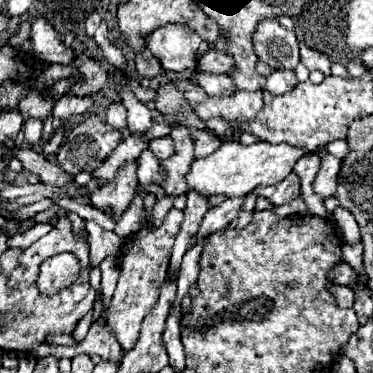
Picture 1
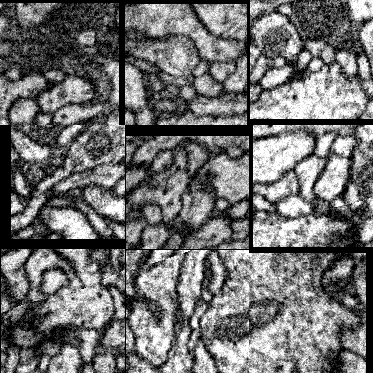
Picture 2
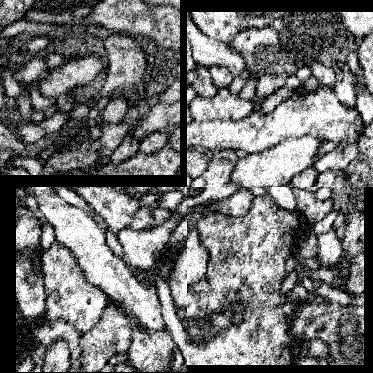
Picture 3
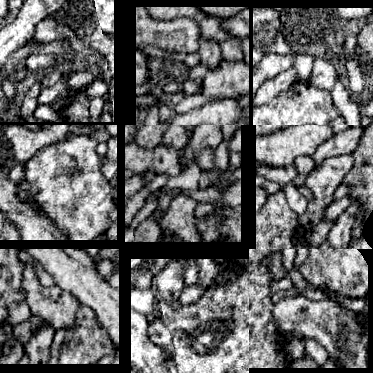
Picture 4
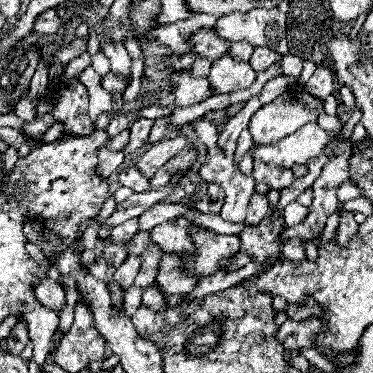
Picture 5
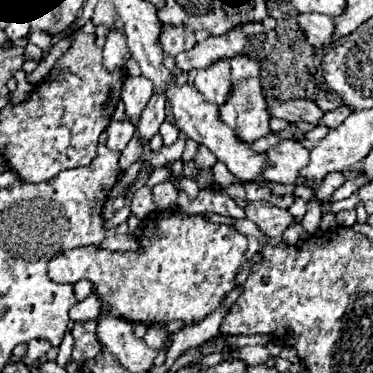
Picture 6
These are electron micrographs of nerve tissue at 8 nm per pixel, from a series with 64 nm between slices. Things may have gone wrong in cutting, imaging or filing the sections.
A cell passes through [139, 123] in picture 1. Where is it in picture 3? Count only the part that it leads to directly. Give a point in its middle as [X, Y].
[126, 69]

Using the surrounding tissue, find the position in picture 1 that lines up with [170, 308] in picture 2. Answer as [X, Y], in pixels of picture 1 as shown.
[145, 301]

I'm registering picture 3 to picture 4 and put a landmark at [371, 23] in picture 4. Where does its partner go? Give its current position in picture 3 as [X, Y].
[372, 33]

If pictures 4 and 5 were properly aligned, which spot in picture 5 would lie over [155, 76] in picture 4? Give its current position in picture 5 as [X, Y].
[145, 84]

